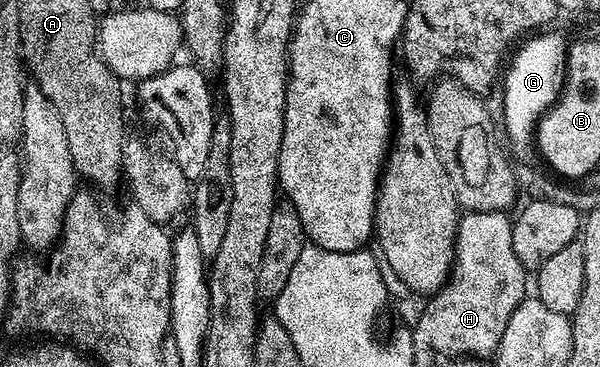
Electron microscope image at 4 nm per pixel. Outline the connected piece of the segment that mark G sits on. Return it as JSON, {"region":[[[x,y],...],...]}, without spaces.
{"region":[[[546,30],[529,37],[515,56],[504,84],[504,128],[508,138],[509,153],[522,167],[537,169],[541,157],[537,149],[537,124],[551,106],[556,103],[565,83],[566,60],[570,37],[567,31]]]}

